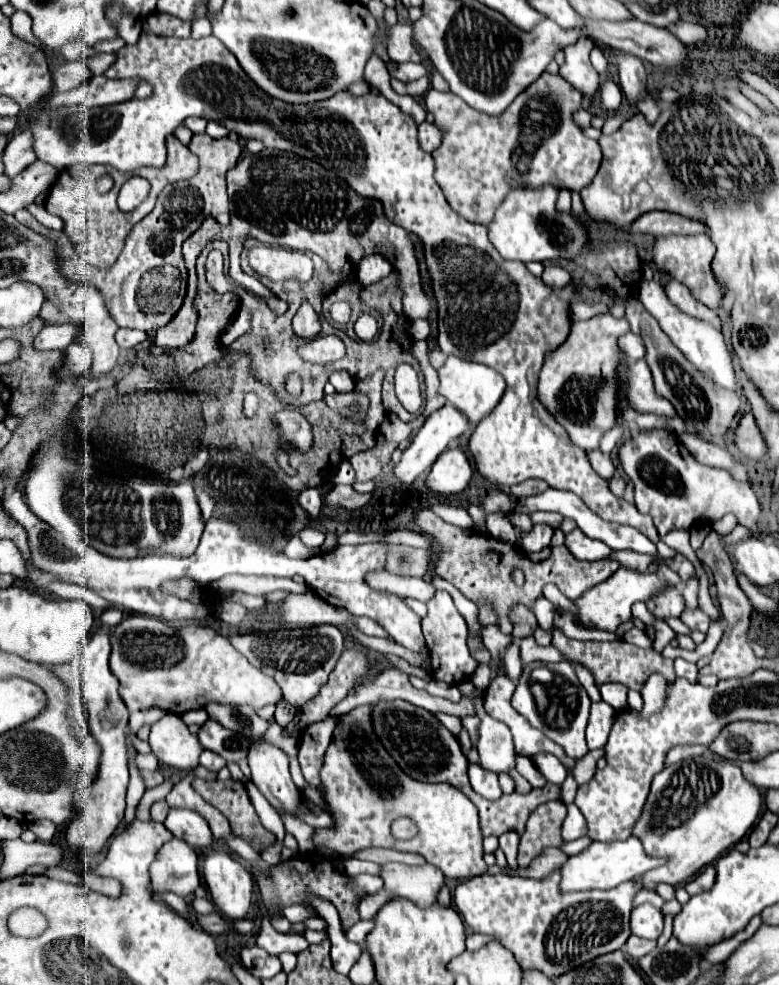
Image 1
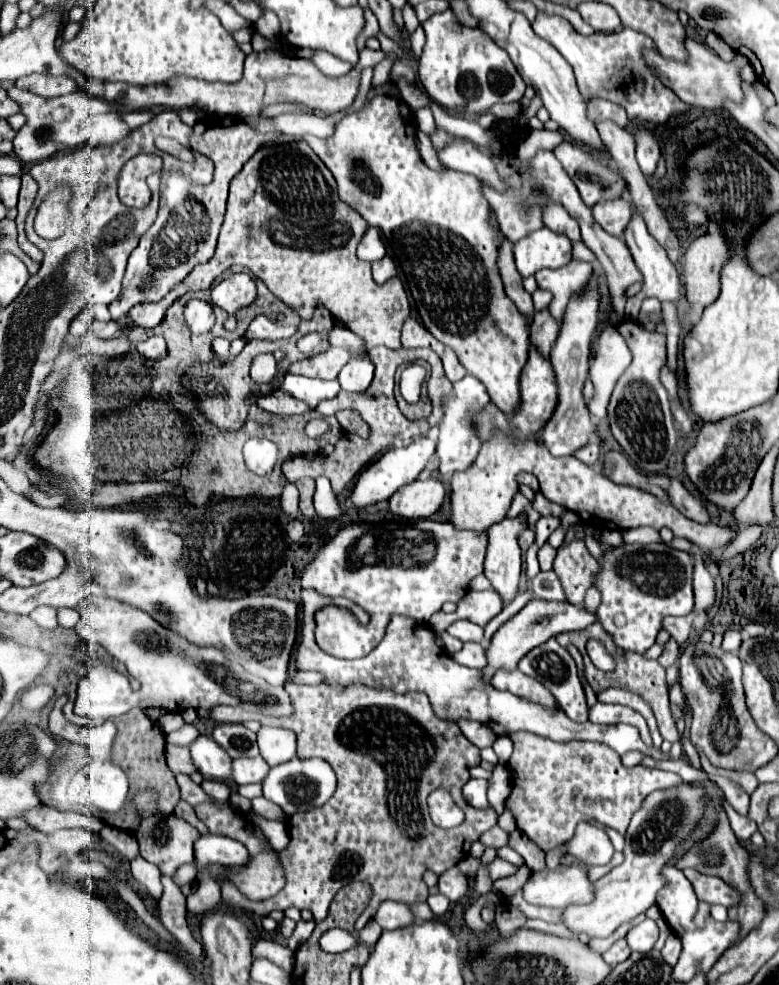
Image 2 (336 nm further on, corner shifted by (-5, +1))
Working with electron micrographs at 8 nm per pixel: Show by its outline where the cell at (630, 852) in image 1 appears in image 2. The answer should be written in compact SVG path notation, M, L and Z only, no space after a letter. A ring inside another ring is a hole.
M589 864L557 866L555 870L533 872L523 886L523 896L529 904L567 908L569 904L585 904L595 896L589 880Z

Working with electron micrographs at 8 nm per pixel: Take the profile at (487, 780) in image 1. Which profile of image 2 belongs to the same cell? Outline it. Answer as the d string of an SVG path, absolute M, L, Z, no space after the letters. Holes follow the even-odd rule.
M469 780L463 786L463 796L473 808L491 808L491 802L487 798L489 790L489 780Z

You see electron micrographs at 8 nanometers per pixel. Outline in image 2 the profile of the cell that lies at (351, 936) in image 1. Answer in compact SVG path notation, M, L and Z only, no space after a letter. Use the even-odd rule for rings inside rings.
M383 902L379 906L379 910L375 912L373 920L383 928L383 930L397 930L401 926L409 926L411 922L415 922L413 914L409 912L407 904L401 904L401 902Z

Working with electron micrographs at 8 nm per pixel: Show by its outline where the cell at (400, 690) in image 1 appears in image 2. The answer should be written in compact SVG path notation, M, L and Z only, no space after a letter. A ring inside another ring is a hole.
M297 672L291 680L295 684L323 684L323 674L319 674L319 672Z

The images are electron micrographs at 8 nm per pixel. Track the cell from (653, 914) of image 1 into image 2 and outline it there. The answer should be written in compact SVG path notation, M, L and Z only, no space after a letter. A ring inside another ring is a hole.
M645 918L641 924L633 926L627 932L627 942L629 942L629 948L635 952L649 952L655 946L657 936L659 936L657 924L653 920Z

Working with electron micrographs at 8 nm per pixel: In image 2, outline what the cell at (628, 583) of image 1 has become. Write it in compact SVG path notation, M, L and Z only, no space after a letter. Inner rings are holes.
M529 600L511 620L507 620L491 638L491 644L487 648L487 668L483 670L485 678L489 680L499 668L515 670L519 660L531 652L535 646L541 646L551 636L557 636L561 632L579 632L587 626L595 624L597 616L595 612L589 612L583 606L575 606L569 602L553 602L553 600Z

